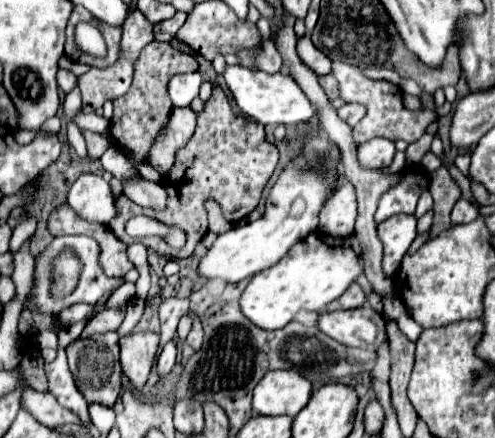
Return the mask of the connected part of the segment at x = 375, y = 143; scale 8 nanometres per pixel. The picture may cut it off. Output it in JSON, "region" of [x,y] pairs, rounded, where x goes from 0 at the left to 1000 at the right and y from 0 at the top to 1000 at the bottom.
{"region":[[[754,315],[725,333],[725,370],[737,384],[766,388],[774,379],[786,379],[798,352],[798,329],[778,315]]]}

